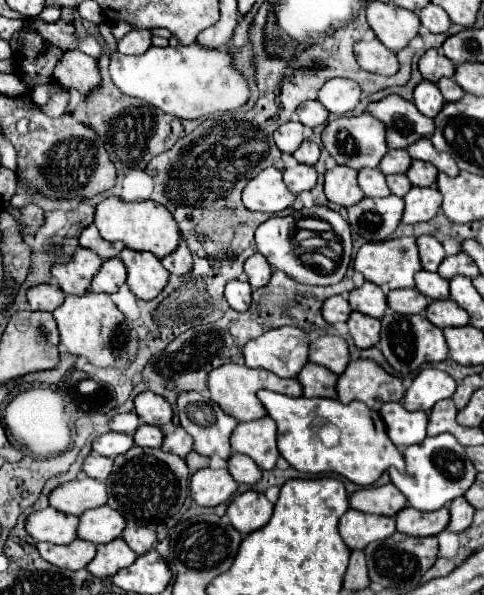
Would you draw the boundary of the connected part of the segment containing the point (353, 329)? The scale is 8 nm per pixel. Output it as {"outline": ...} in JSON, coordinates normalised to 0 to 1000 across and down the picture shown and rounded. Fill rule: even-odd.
{"outline":[[[729,524],[717,538],[717,548],[721,548],[721,561],[725,561],[738,585],[767,585],[783,575],[787,541],[775,538],[771,531]]]}

